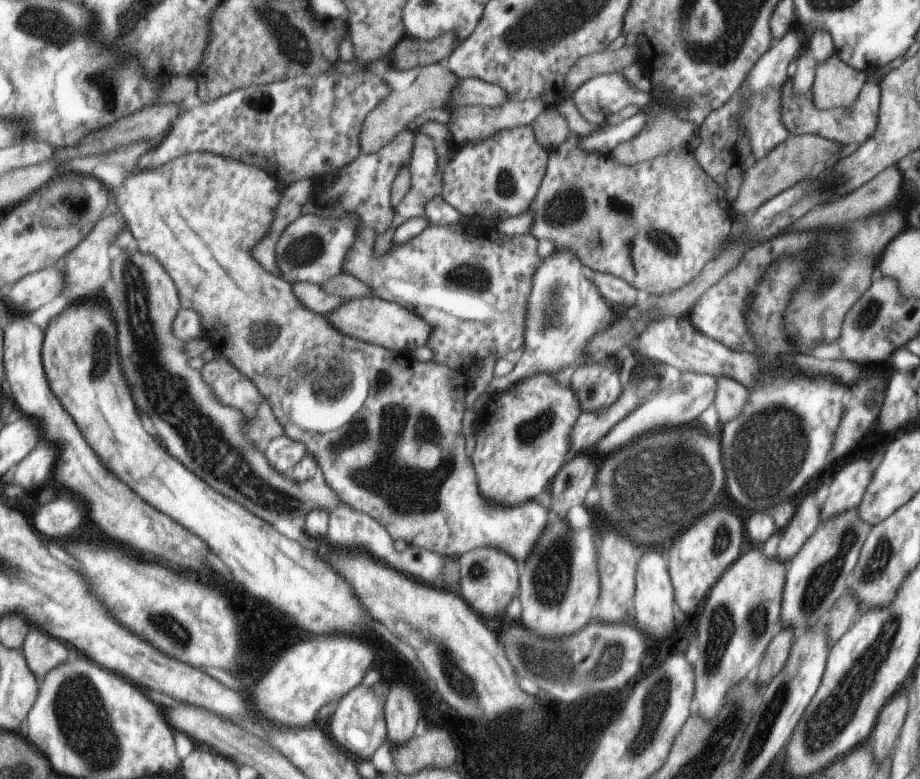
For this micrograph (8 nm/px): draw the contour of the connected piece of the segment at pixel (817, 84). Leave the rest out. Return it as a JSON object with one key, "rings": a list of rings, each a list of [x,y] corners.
{"rings":[[[832,54],[826,62],[818,62],[811,88],[814,106],[818,110],[848,108],[856,102],[867,71],[856,70],[846,64],[838,54]]]}

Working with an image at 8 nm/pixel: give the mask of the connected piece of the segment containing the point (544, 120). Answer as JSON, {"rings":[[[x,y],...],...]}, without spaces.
{"rings":[[[547,107],[533,123],[530,128],[534,130],[538,144],[544,150],[560,146],[571,137],[570,128],[564,117],[554,108]]]}

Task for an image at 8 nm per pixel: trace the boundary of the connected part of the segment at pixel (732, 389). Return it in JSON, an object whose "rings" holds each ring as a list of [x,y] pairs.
{"rings":[[[720,376],[716,379],[717,397],[715,398],[715,406],[720,416],[720,422],[728,422],[732,418],[736,418],[740,414],[740,410],[744,408],[746,398],[750,396],[749,391],[742,384],[738,384],[736,380],[730,380],[726,376]]]}

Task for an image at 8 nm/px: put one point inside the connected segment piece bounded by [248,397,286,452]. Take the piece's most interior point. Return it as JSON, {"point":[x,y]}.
{"point":[266,427]}

